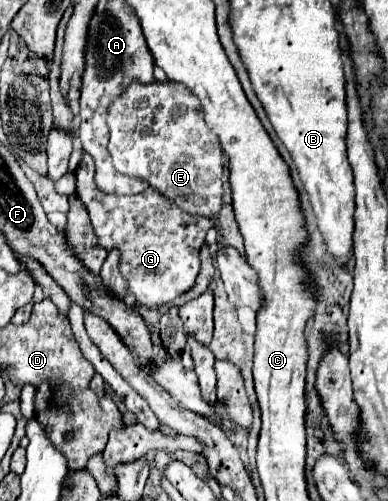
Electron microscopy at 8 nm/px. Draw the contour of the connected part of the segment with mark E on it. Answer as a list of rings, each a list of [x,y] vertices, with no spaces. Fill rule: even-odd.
[[[154,82],[154,84],[132,84],[128,90],[112,102],[108,112],[108,128],[110,128],[110,156],[114,168],[120,174],[134,176],[146,180],[150,188],[160,190],[168,196],[176,206],[192,216],[212,218],[222,206],[222,174],[224,174],[224,154],[220,150],[220,142],[214,134],[204,126],[204,116],[200,114],[200,102],[196,102],[194,94],[188,94],[184,86],[176,86],[172,82]]]

